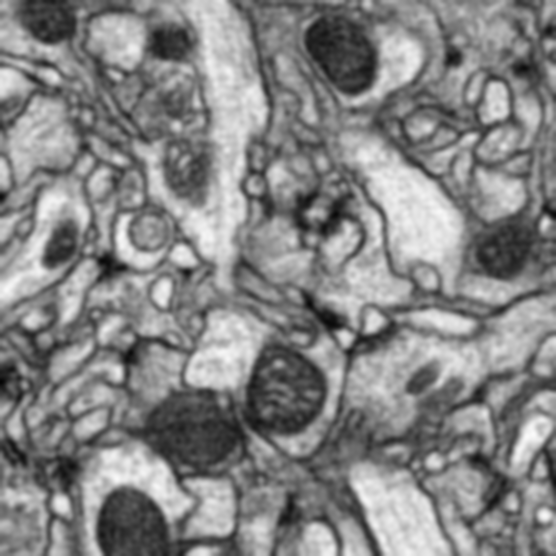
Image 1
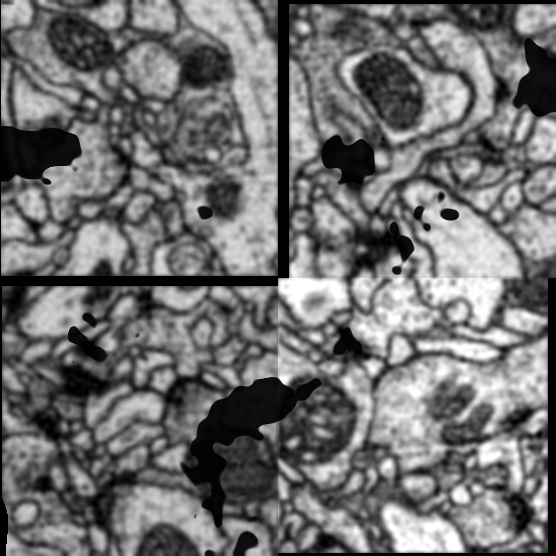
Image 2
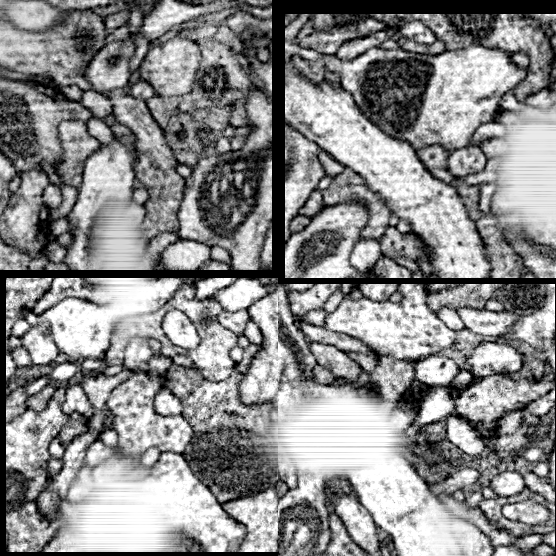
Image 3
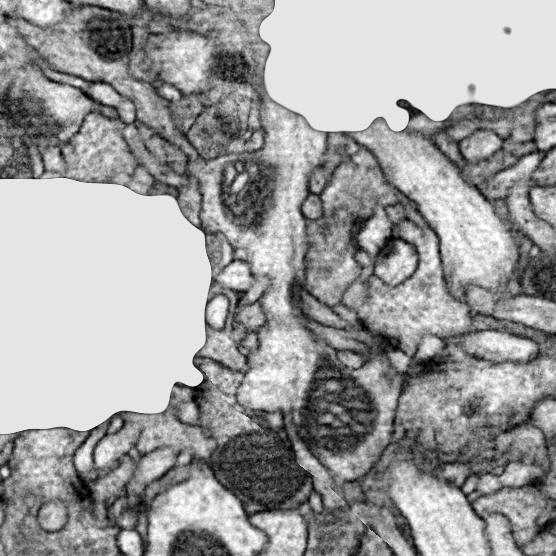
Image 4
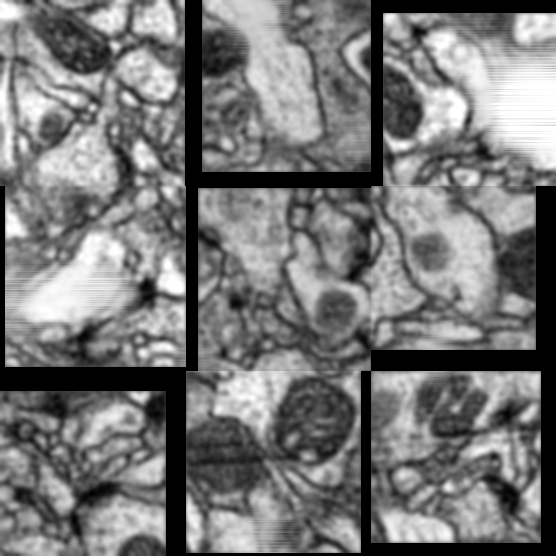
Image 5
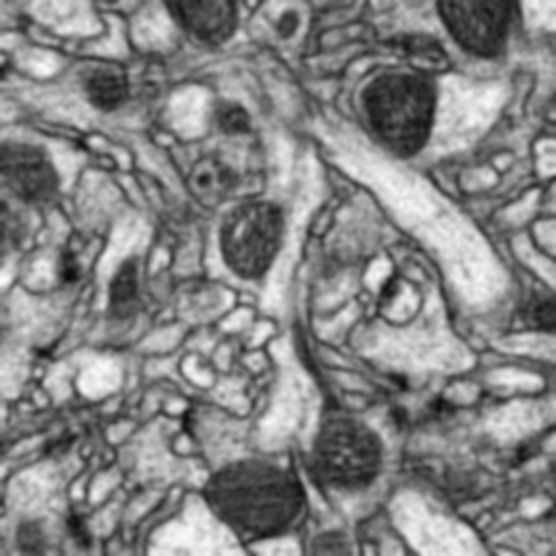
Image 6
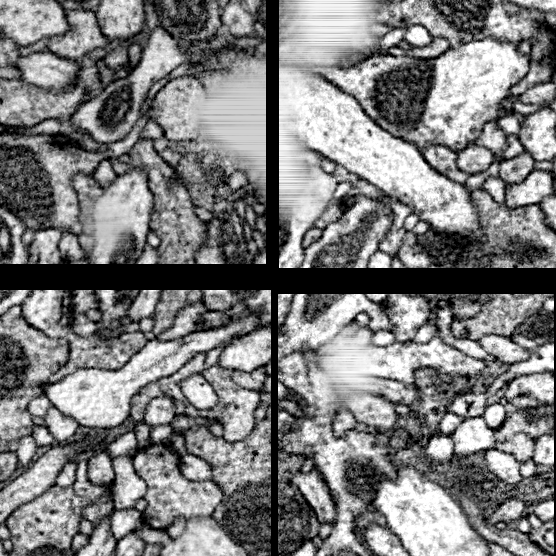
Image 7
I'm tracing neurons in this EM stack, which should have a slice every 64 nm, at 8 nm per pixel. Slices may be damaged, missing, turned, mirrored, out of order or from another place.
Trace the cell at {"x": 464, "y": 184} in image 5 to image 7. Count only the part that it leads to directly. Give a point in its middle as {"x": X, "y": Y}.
{"x": 476, "y": 159}

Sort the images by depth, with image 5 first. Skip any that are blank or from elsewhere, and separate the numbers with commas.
5, 2, 1, 4, 6, 3, 7

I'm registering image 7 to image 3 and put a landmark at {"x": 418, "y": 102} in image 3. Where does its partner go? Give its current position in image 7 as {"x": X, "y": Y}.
{"x": 422, "y": 107}

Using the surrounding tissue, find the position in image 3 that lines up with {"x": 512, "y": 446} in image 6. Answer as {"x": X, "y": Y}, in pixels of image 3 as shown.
{"x": 484, "y": 425}

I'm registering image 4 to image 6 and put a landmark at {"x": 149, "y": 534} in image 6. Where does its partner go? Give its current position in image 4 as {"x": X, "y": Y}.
{"x": 154, "y": 501}

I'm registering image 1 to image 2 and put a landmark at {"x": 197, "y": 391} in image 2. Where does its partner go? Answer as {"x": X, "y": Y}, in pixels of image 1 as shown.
{"x": 158, "y": 352}

